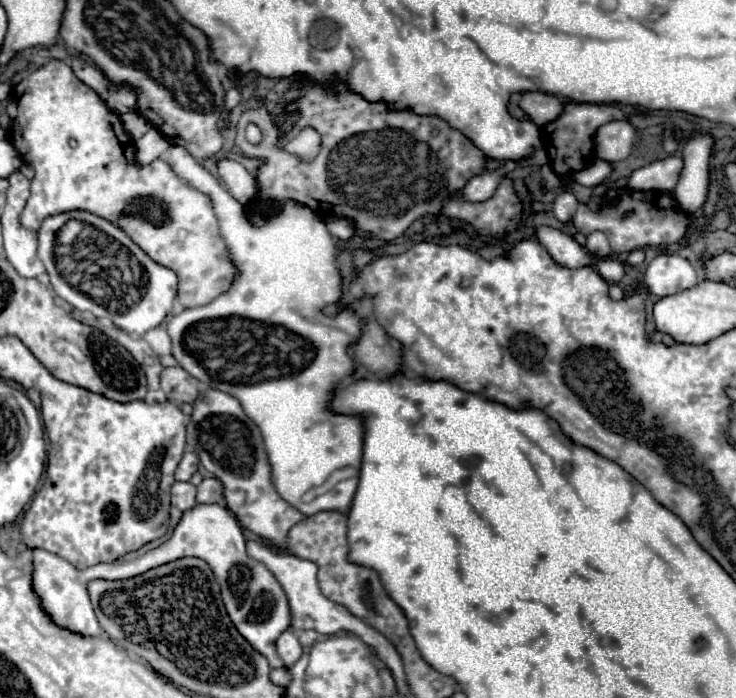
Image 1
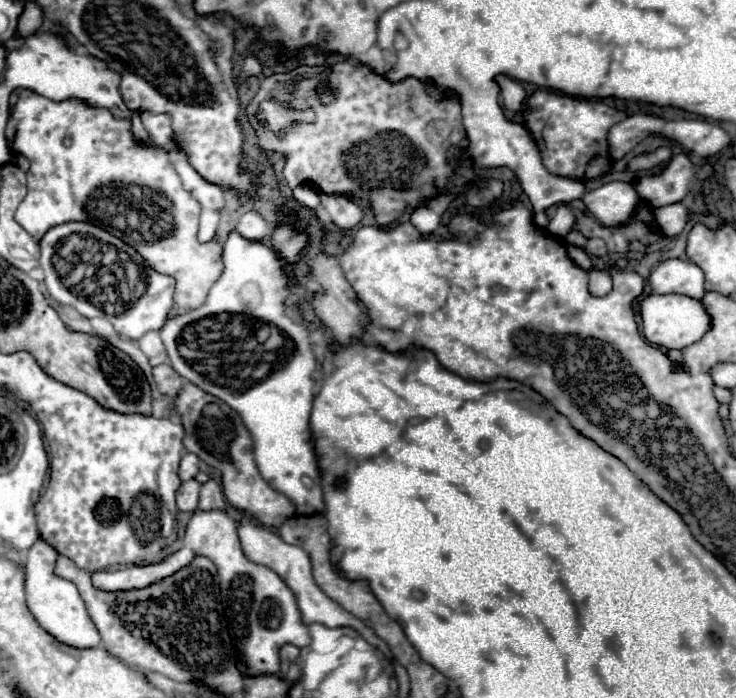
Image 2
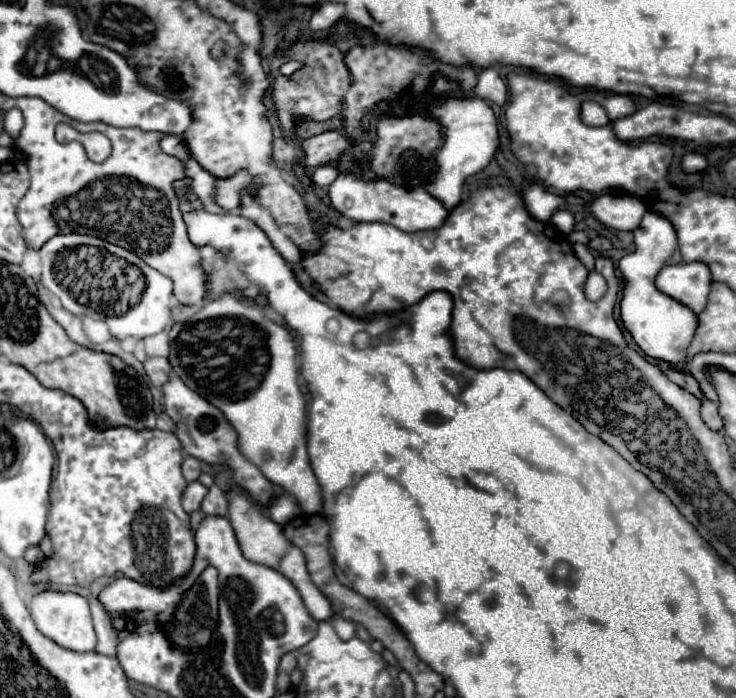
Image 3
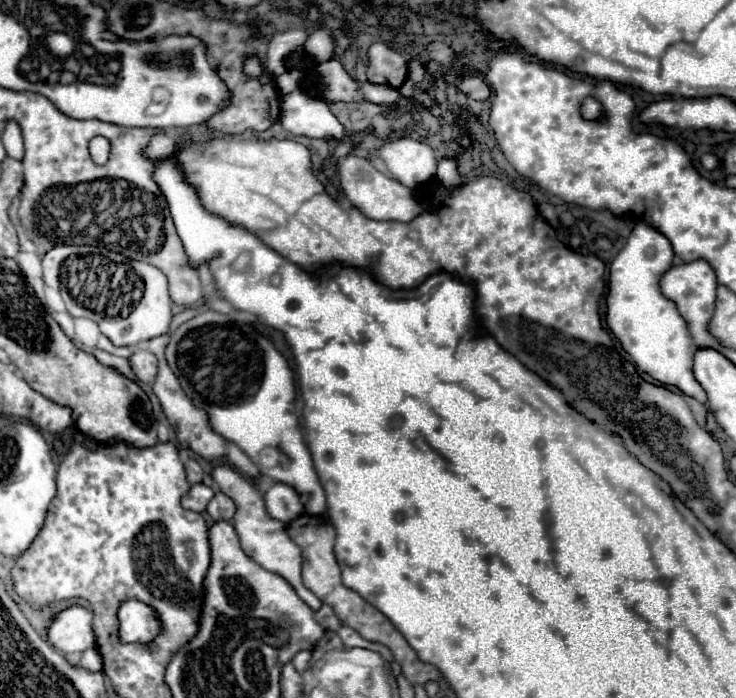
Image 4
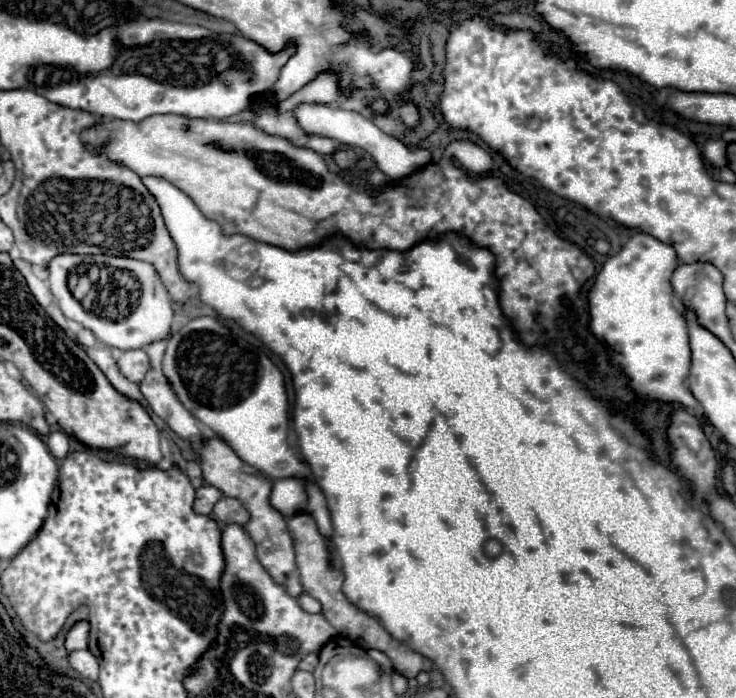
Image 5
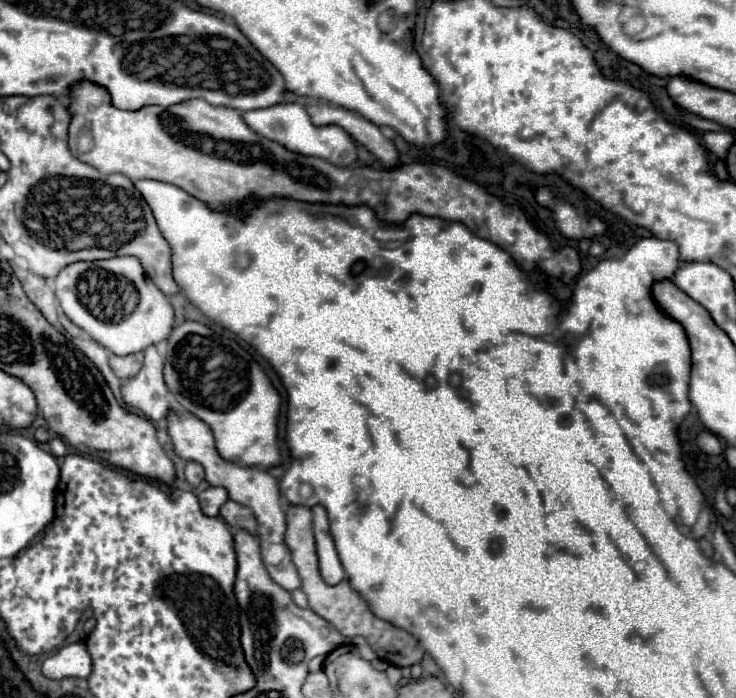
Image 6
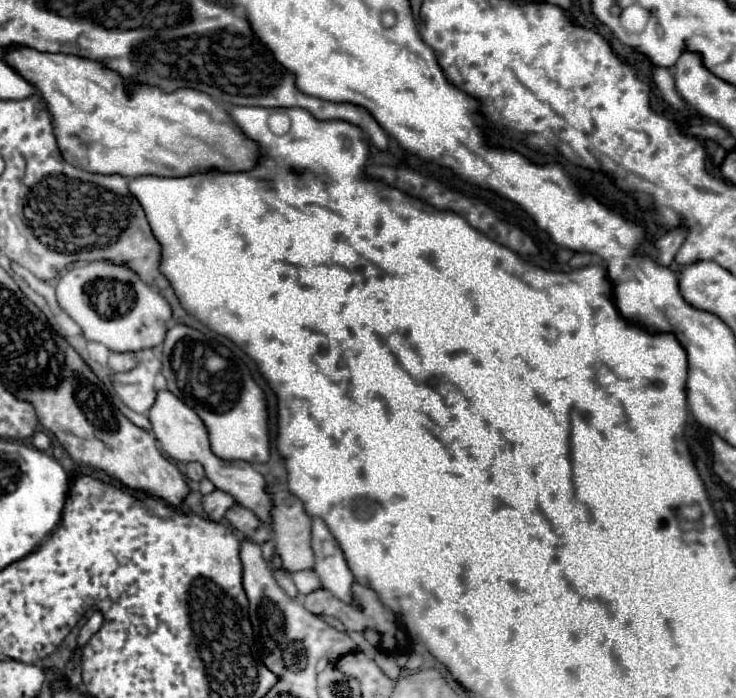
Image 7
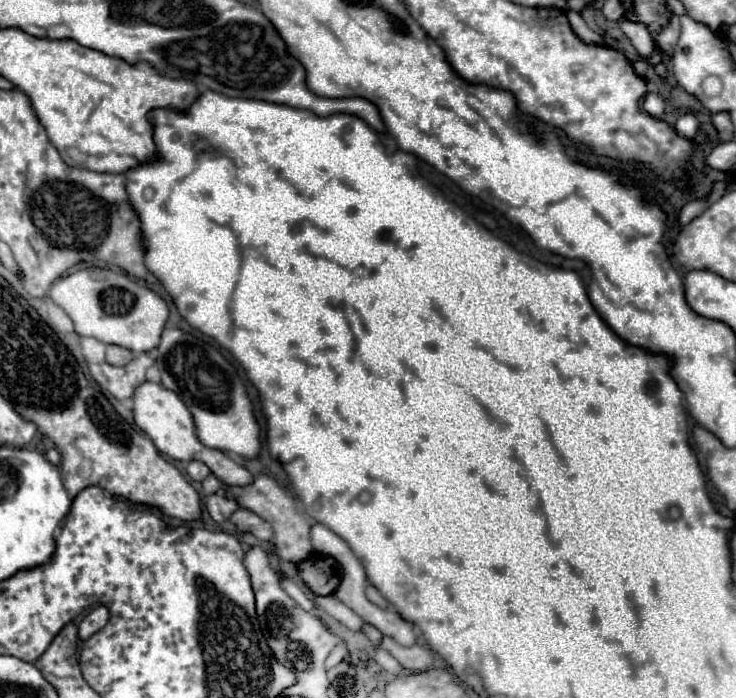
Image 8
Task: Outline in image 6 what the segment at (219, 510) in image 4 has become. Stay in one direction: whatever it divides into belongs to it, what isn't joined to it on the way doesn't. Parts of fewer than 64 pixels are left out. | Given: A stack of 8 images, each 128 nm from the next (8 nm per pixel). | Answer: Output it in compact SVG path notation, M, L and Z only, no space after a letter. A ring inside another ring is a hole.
M228 500L222 510L220 510L220 516L236 530L246 530L250 532L252 536L258 536L258 526L256 526L256 518L254 518L254 512L238 502L232 502Z

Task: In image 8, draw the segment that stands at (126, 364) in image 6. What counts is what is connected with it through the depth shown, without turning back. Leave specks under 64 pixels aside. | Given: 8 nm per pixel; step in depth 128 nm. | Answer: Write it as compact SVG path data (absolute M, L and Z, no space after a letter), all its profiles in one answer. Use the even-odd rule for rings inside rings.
M106 346L106 362L112 364L112 366L122 366L122 364L128 364L132 360L132 352L126 350L126 348L120 348L120 346Z

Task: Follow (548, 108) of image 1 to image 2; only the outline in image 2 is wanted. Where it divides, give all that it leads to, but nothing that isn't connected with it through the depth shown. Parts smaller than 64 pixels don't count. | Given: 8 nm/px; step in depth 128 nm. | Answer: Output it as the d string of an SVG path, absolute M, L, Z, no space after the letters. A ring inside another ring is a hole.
M502 74L496 76L494 80L496 80L496 84L500 86L500 94L502 94L502 98L504 98L504 106L506 106L508 110L514 110L514 112L522 110L522 102L526 100L524 88L522 88L518 82L514 82L514 80L510 80L510 78L502 76Z

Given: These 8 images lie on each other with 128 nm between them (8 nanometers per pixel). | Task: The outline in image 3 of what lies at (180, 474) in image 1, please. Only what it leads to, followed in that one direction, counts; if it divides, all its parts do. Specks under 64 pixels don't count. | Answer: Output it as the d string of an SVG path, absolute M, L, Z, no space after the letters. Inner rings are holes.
M192 456L184 458L184 462L182 462L182 474L184 474L184 478L188 482L198 480L198 476L202 474L202 462L198 458L192 458Z

